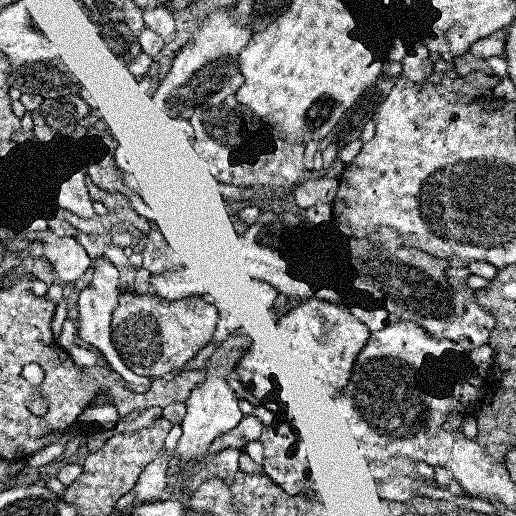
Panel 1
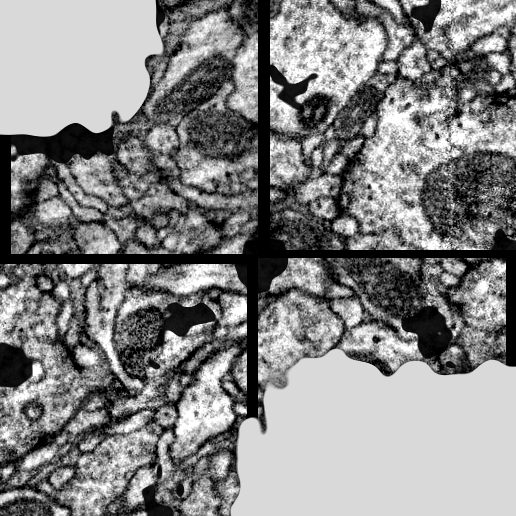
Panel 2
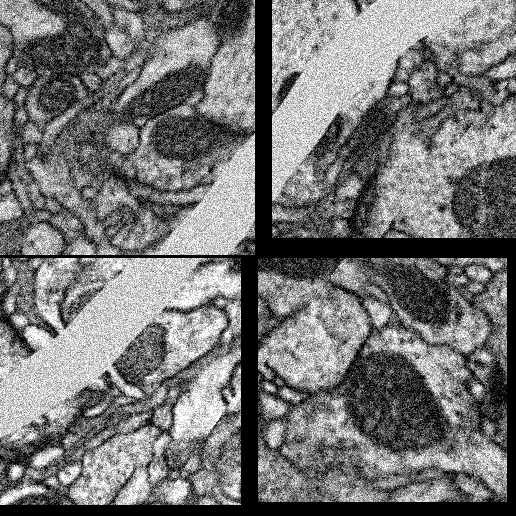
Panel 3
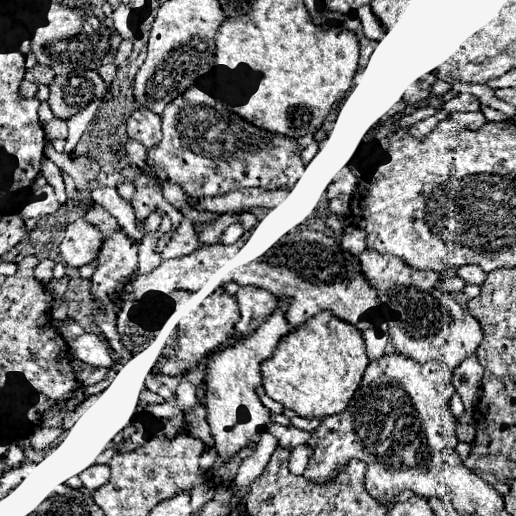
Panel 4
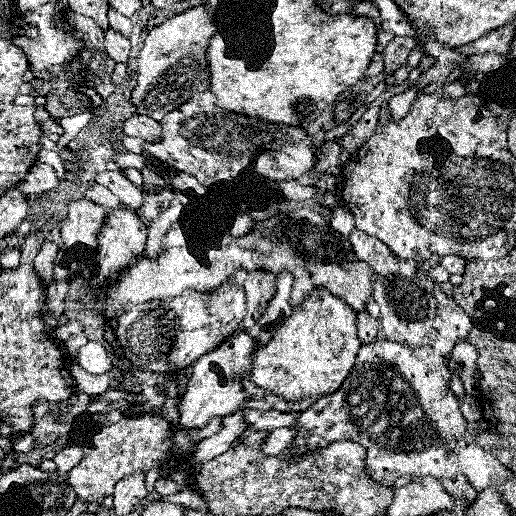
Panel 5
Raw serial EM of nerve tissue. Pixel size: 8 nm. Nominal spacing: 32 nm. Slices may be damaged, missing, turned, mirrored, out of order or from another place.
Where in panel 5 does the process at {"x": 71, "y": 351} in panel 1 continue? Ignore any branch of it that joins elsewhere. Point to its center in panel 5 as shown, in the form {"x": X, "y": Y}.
{"x": 92, "y": 357}

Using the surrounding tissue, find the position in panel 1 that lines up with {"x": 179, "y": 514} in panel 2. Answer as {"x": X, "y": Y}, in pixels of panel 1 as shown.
{"x": 188, "y": 510}

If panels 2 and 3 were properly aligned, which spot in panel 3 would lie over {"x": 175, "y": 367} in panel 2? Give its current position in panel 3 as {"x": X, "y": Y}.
{"x": 175, "y": 375}

